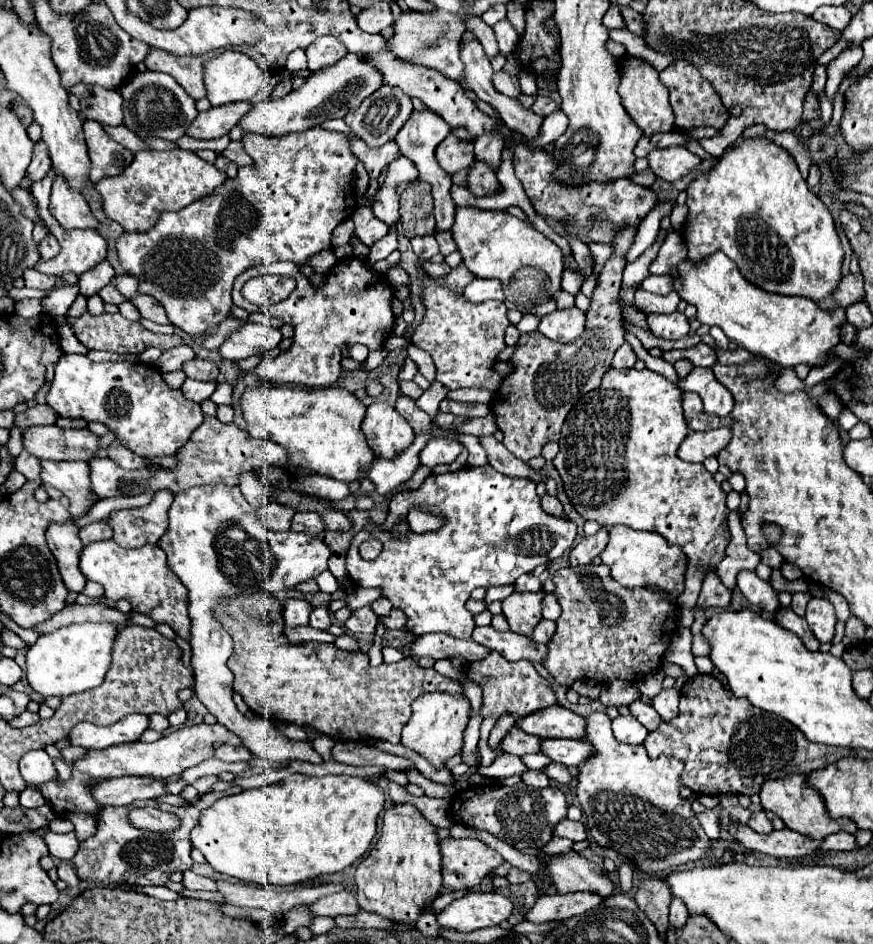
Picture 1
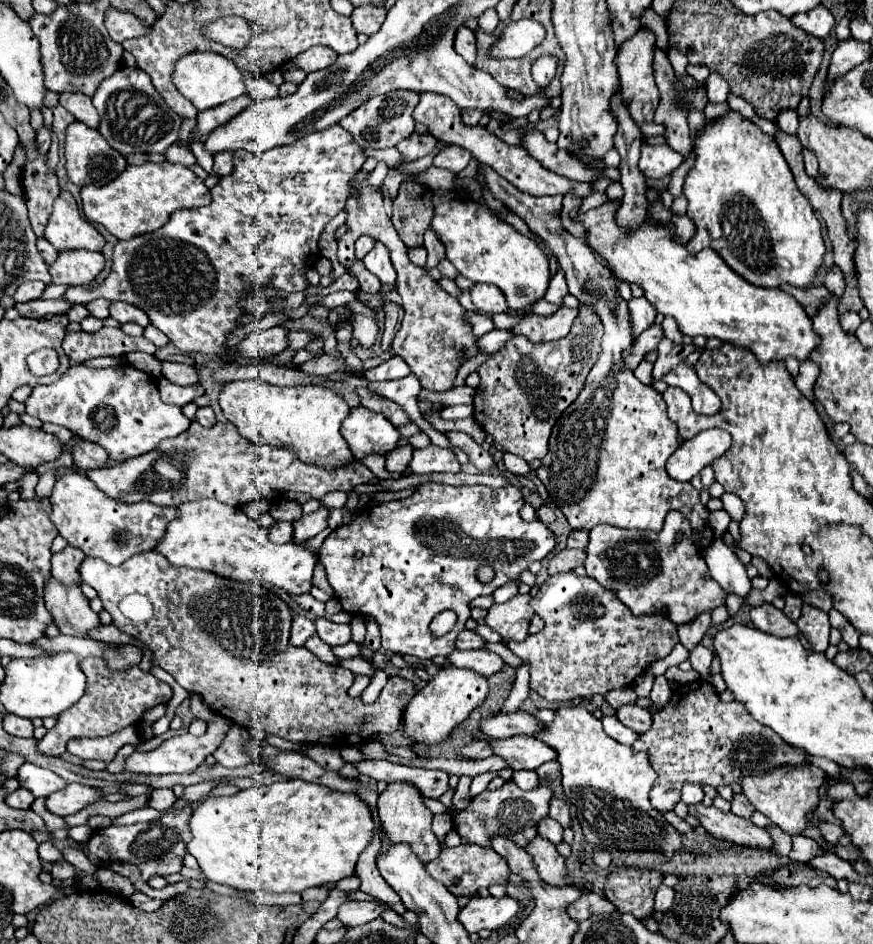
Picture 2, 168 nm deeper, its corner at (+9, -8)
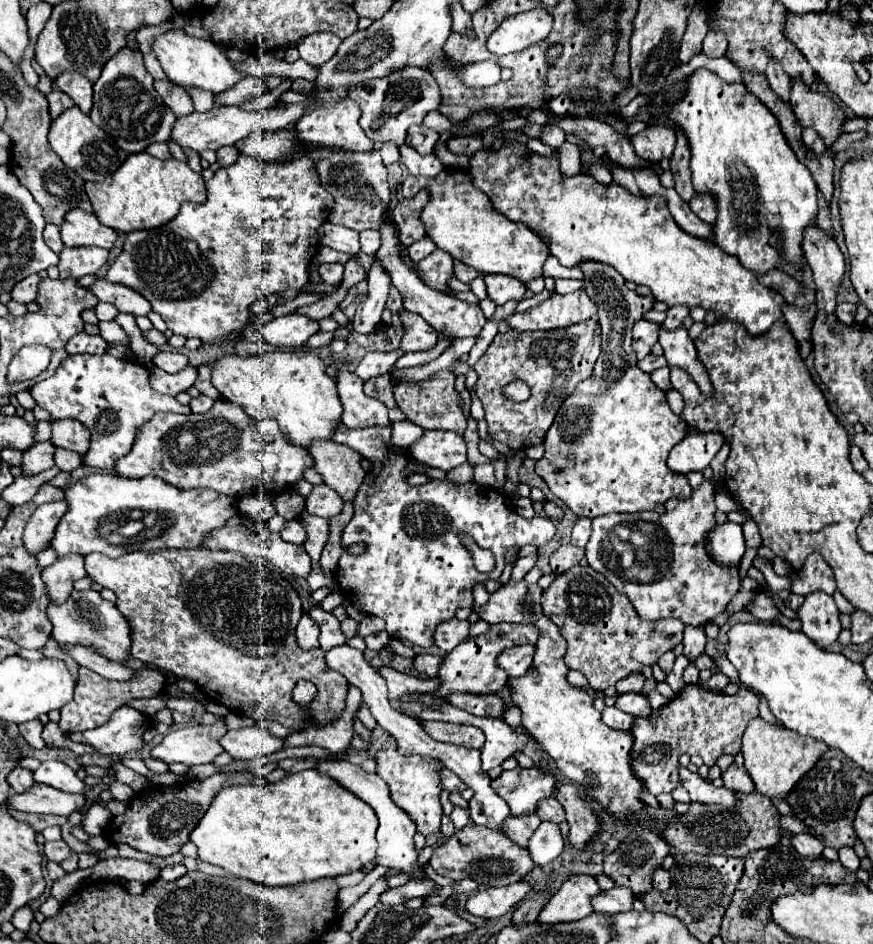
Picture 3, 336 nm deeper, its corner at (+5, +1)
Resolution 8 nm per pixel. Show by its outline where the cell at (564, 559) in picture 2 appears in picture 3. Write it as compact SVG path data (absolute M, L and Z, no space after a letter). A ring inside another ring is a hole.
M566 544L566 546L560 546L552 556L550 556L550 566L552 566L552 572L556 574L562 574L570 568L574 568L580 560L584 558L584 550L578 548L578 546L572 546L572 544Z

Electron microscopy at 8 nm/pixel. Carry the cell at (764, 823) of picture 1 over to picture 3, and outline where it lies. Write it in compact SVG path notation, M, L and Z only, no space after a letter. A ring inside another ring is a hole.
M730 764L722 772L722 780L724 780L724 786L734 792L754 792L754 782L750 780L750 774L746 772L744 766Z

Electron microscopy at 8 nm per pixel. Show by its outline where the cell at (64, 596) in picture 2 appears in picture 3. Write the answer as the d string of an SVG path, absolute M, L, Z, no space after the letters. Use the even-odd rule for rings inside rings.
M74 590L62 606L48 606L48 620L52 622L52 638L60 646L82 644L86 648L94 648L94 652L114 662L126 662L130 658L128 620L118 612L118 608L112 602L102 600L100 594L94 590L86 592Z

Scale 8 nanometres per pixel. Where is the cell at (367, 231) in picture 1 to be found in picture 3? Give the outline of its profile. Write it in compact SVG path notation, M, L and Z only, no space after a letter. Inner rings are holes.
M364 230L364 232L360 232L360 246L362 246L362 252L374 256L376 250L378 250L378 244L380 244L378 230Z

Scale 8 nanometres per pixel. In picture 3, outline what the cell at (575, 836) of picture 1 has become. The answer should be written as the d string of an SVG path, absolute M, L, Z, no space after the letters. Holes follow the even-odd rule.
M554 796L542 800L542 804L538 804L538 808L536 808L536 814L540 816L540 820L550 820L554 824L560 824L566 820L564 808L560 806L560 802Z

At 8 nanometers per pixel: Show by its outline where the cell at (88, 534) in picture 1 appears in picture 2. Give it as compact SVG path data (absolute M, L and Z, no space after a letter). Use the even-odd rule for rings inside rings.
M66 547L58 553L52 555L52 573L58 581L62 583L80 583L78 577L78 567L84 561L84 553L82 549L74 549L74 547Z

